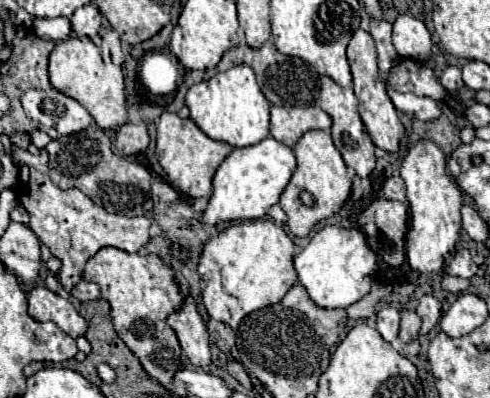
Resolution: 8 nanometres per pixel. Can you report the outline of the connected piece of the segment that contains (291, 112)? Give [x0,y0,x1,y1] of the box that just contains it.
[270,107,332,147]

